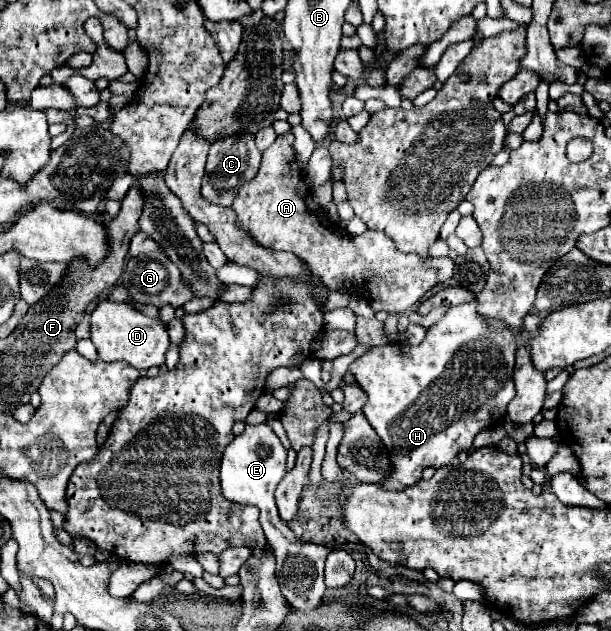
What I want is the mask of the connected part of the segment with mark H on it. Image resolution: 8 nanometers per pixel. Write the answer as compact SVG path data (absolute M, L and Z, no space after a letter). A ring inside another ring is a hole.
M476 300L468 304L460 304L456 308L450 308L448 314L434 326L428 328L426 338L418 346L410 344L388 344L380 348L372 348L362 358L354 360L348 368L348 372L356 378L356 382L368 392L364 392L356 382L340 380L340 390L344 392L344 410L350 414L356 414L364 406L364 416L370 422L370 426L378 432L378 436L384 440L386 448L392 456L394 472L384 482L384 488L400 490L404 486L414 484L420 480L420 474L426 466L446 466L450 464L458 452L466 450L470 452L474 436L494 426L504 414L514 398L514 382L512 382L512 370L514 370L514 356L520 346L530 344L534 336L530 336L526 330L508 328L508 324L500 320L482 318L476 310Z

